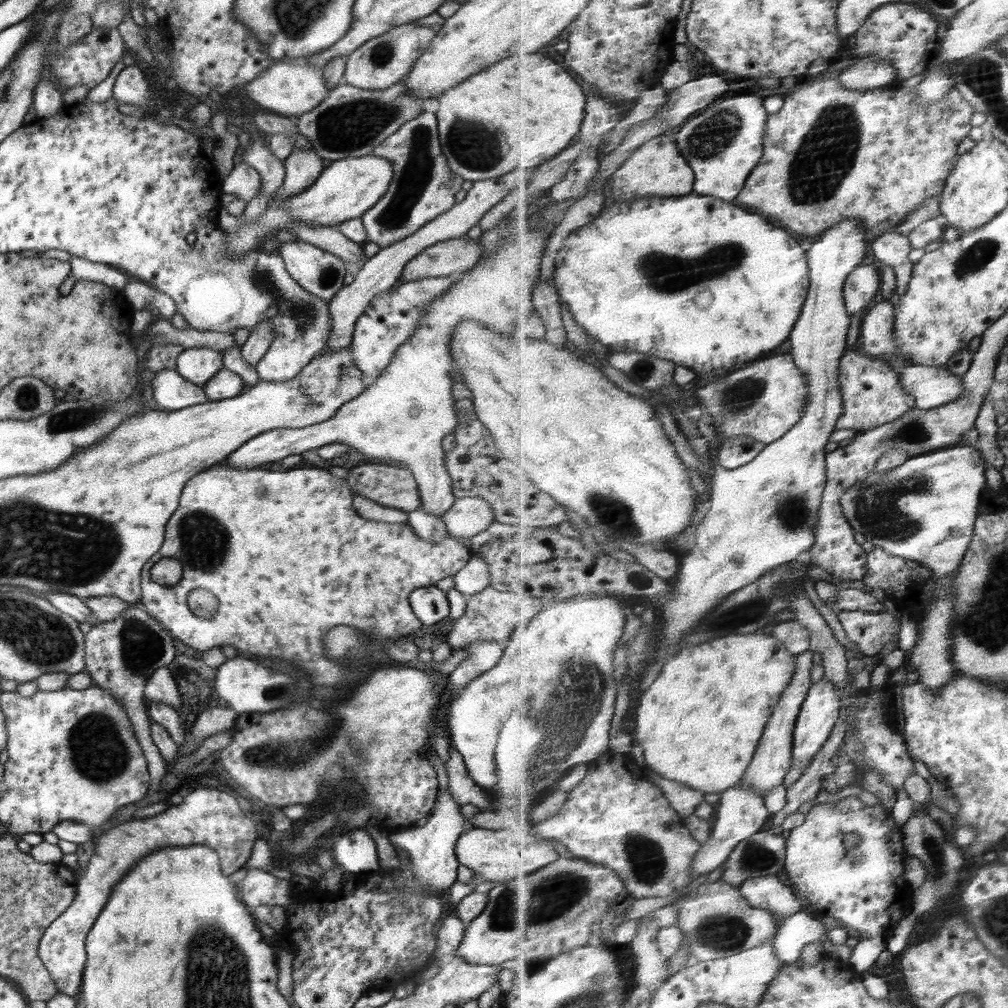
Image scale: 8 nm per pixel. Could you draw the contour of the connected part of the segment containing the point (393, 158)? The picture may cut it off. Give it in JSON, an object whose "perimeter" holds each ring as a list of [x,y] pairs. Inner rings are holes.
{"perimeter":[[[422,112],[405,122],[394,134],[373,148],[373,156],[384,158],[392,164],[394,175],[380,201],[361,216],[367,242],[377,244],[380,249],[386,248],[416,232],[418,227],[456,204],[454,196],[462,190],[465,180],[450,170],[441,148],[437,116],[430,112]]]}

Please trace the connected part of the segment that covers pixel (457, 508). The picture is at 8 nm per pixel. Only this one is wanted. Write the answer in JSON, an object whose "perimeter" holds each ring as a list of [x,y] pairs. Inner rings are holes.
{"perimeter":[[[462,497],[455,500],[441,519],[450,537],[467,541],[488,529],[494,521],[494,512],[487,501],[479,497]]]}

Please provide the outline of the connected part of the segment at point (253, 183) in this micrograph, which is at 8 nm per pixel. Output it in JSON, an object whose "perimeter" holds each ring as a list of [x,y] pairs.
{"perimeter":[[[243,160],[234,166],[219,189],[221,194],[235,194],[248,204],[250,199],[258,193],[260,185],[262,185],[262,178],[258,171]]]}

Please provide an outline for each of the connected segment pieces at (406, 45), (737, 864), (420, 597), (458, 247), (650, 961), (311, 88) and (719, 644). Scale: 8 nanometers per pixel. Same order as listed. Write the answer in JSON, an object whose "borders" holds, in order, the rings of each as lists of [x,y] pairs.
{"borders":[[[[417,22],[404,23],[390,27],[384,34],[380,34],[354,52],[347,55],[343,82],[364,90],[386,90],[406,77],[417,58],[432,42],[435,32],[430,26],[419,26]]],[[[766,829],[741,843],[729,862],[722,867],[722,881],[740,888],[754,878],[784,875],[787,864],[787,840],[782,835]]],[[[436,585],[415,588],[409,596],[410,606],[418,620],[426,626],[436,624],[450,614],[446,592]]],[[[468,235],[436,242],[403,266],[399,282],[468,271],[475,266],[484,252],[484,245],[480,243],[480,239],[470,238]]],[[[648,915],[642,919],[638,935],[630,944],[637,959],[636,980],[655,994],[670,981],[668,957],[662,954],[658,944],[660,924],[656,918]]],[[[276,61],[264,72],[246,83],[248,96],[262,109],[297,119],[302,113],[310,112],[321,104],[329,93],[323,69],[316,65],[306,65],[292,61]]],[[[772,630],[769,632],[758,631],[752,634],[735,634],[720,637],[710,642],[710,644],[700,644],[700,646],[682,649],[682,652],[674,660],[670,660],[664,665],[660,677],[654,682],[654,686],[650,687],[641,697],[642,703],[638,707],[636,721],[636,743],[640,744],[644,752],[646,752],[645,760],[648,760],[646,765],[652,766],[652,770],[664,774],[666,778],[686,782],[686,784],[694,786],[695,789],[704,790],[707,793],[723,793],[726,790],[734,789],[734,786],[742,782],[746,773],[748,773],[750,763],[756,757],[756,753],[761,745],[766,727],[768,727],[770,719],[773,717],[774,711],[782,697],[784,697],[786,690],[789,690],[789,686],[792,684],[797,672],[797,654],[790,652],[782,640],[772,635]]]]}

